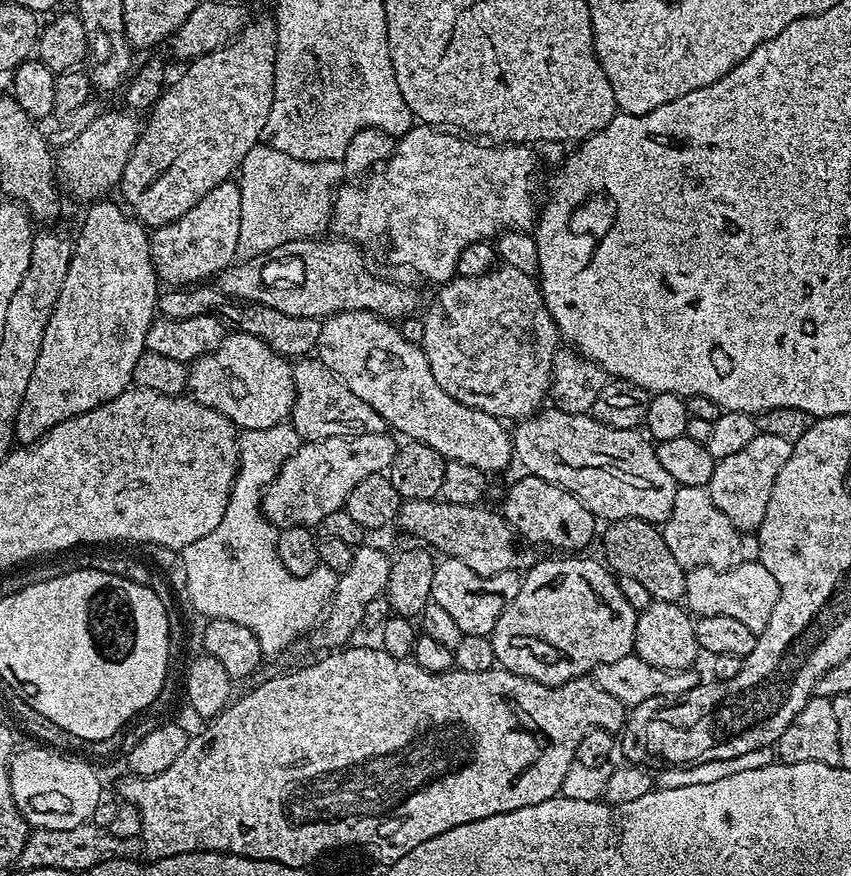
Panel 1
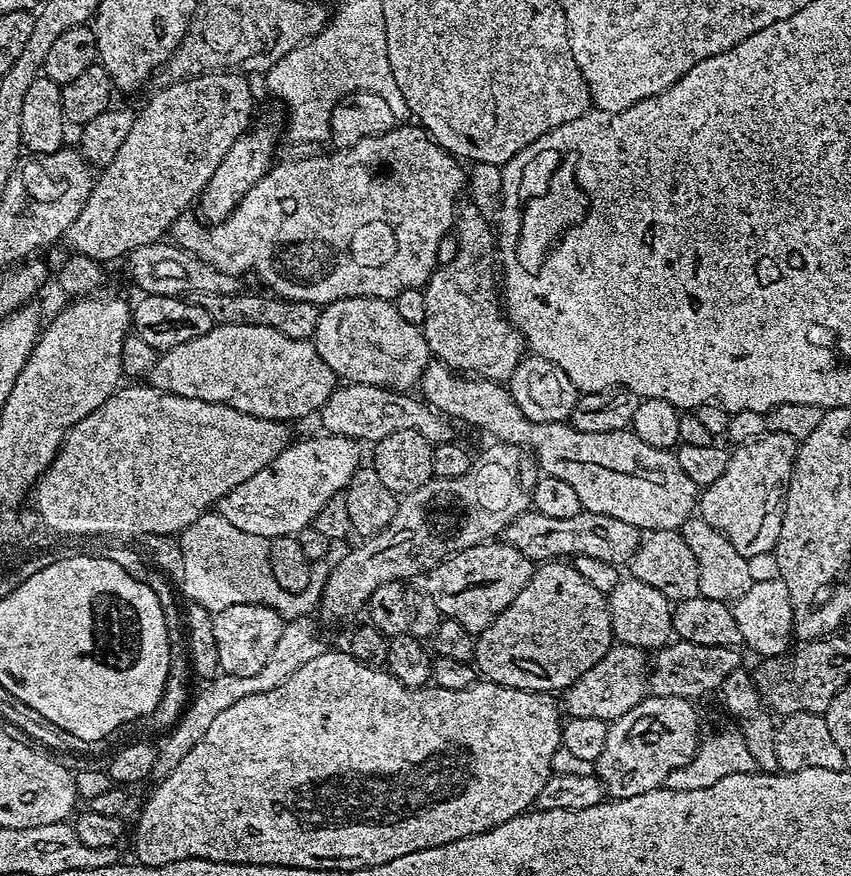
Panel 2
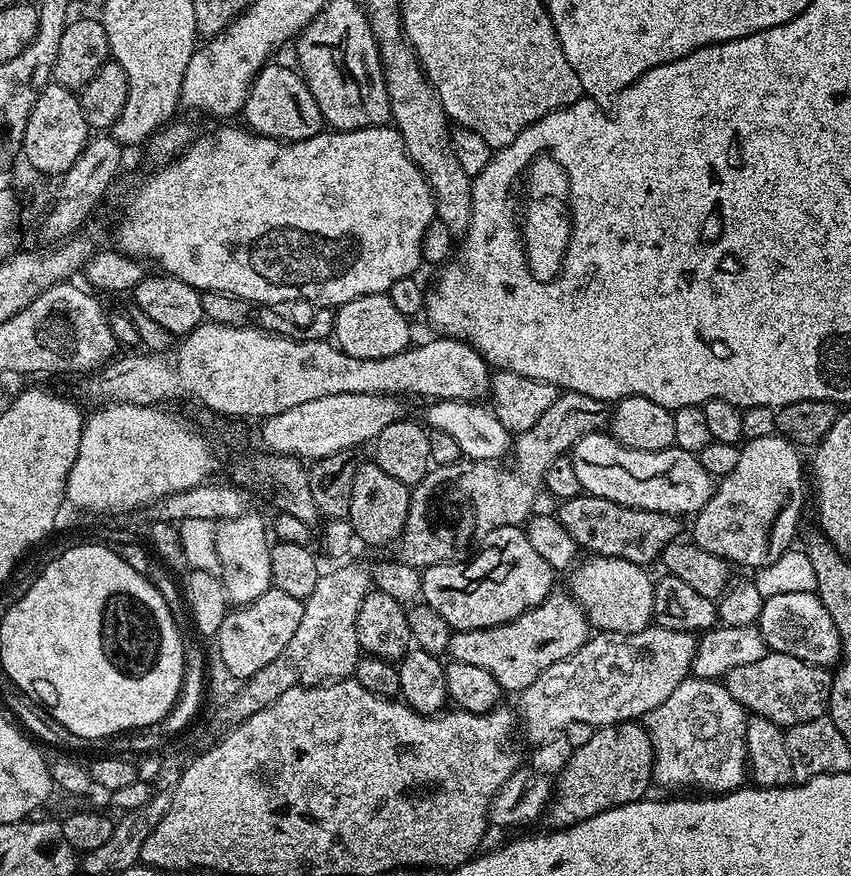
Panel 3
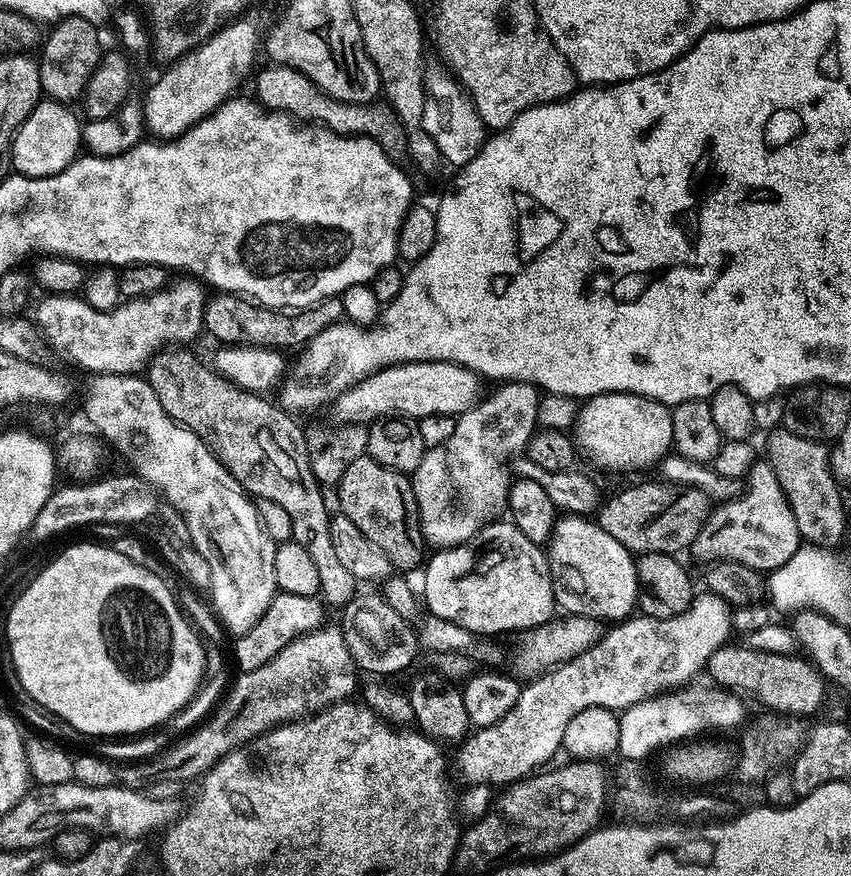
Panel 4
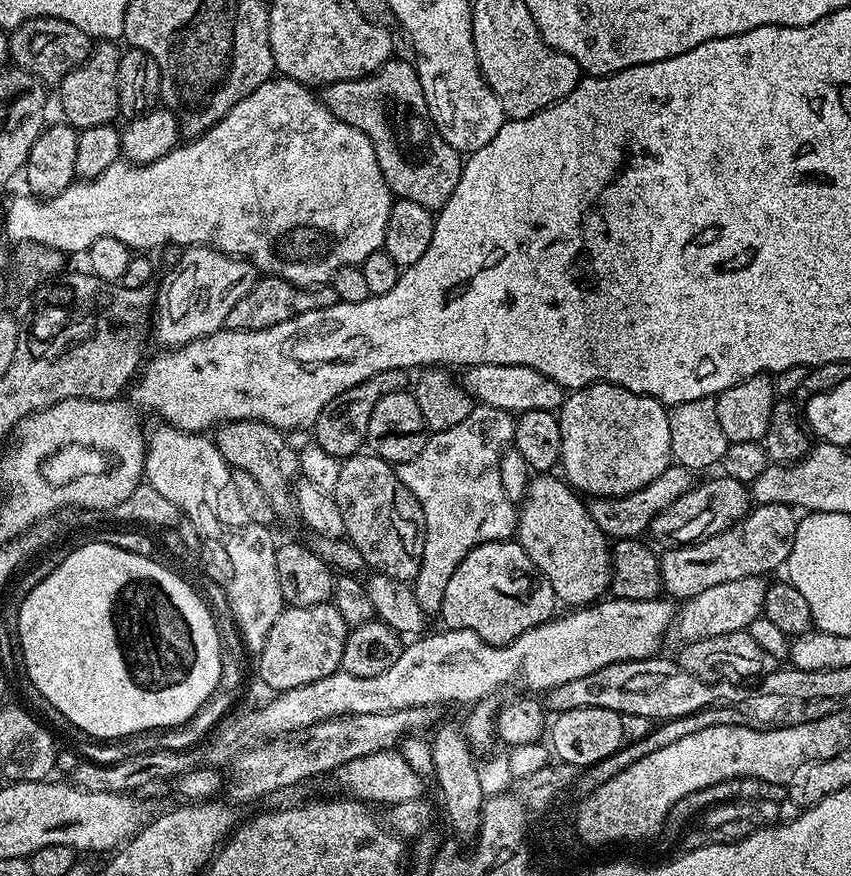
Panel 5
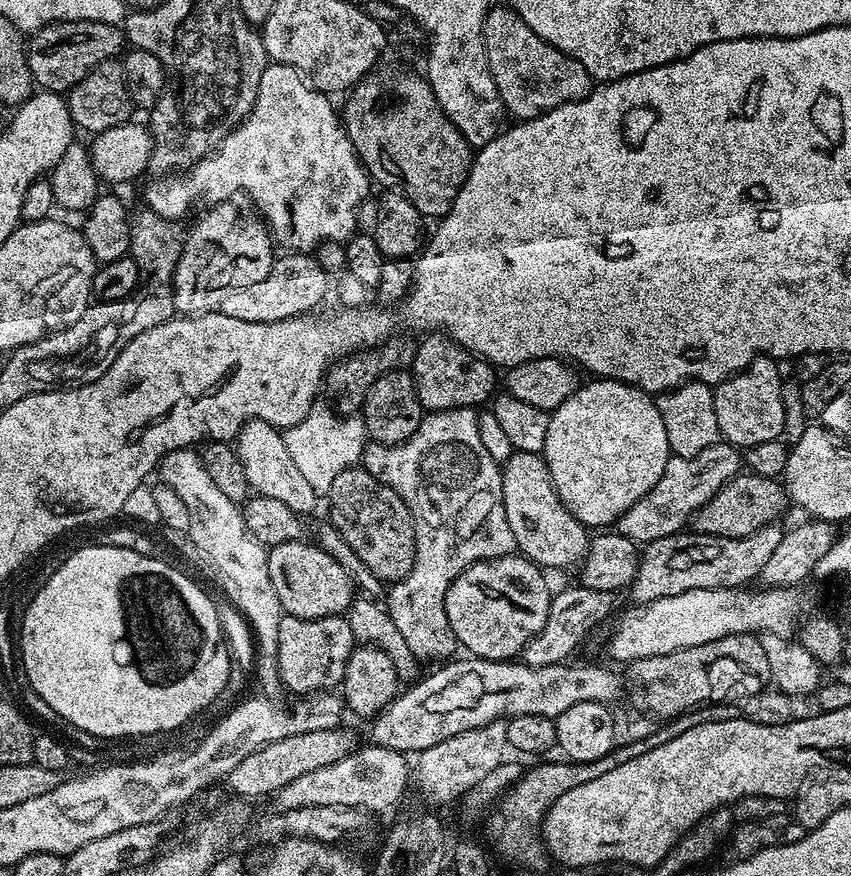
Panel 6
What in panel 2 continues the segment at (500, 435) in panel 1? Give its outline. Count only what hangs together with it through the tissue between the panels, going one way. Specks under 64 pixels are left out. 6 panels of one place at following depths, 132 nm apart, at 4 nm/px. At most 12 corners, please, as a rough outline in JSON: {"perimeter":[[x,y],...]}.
{"perimeter":[[393,301],[323,305],[314,343],[350,384],[412,390],[430,363]]}

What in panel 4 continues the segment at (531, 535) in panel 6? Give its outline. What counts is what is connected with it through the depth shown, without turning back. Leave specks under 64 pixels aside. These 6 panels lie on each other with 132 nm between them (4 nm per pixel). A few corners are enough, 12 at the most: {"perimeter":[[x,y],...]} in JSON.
{"perimeter":[[561,515],[546,555],[557,609],[621,622],[636,560],[595,519]]}

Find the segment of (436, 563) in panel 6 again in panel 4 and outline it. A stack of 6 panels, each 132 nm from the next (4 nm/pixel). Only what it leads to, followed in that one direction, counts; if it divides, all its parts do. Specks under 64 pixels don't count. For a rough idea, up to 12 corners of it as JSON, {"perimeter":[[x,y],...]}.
{"perimeter":[[506,382],[411,473],[429,549],[505,515],[542,396]]}

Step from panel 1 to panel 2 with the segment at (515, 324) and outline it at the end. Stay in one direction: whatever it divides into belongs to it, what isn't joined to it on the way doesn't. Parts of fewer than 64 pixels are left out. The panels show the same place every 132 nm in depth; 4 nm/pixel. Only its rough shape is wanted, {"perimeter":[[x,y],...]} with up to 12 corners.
{"perimeter":[[456,209],[454,262],[422,291],[439,363],[506,382],[526,355],[498,287],[498,240]]}

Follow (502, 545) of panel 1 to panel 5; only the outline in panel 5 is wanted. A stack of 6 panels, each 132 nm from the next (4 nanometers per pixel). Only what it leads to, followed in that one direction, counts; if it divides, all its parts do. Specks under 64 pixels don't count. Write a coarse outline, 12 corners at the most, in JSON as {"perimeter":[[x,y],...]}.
{"perimeter":[[717,474],[652,519],[663,546],[706,540],[749,512],[742,482]]}

